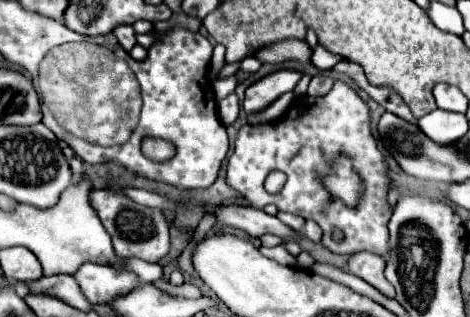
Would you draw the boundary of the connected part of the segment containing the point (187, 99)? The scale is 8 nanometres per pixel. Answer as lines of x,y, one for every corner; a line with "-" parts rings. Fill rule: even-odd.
173,28
157,36
159,40
149,48
149,56
143,62
133,60
125,52
119,52
119,56
123,56
123,60
127,60
127,64
135,72
135,80
139,84
139,100
141,100
137,128
133,130
131,138
125,144
111,146
111,148
99,148
95,144
79,140
77,136
71,136
67,130
59,128
59,124
55,124
55,118
51,116
51,112
47,112
47,108
43,108
41,122
59,140
65,140
75,150
75,154
89,164
115,160
121,166
149,180
165,182
165,184
185,188
185,190
209,188
217,180
219,164
223,162
229,150
225,126
217,120
217,104
211,92
211,82
209,82
209,112
207,112
207,64
211,60
213,48
209,40
205,40
199,32
189,32
185,28
-
187,64
191,64
191,70
187,68
-
143,136
153,136
153,138
163,138
163,140
173,142
177,146
175,158
167,162
153,162
153,160
143,158
141,154

